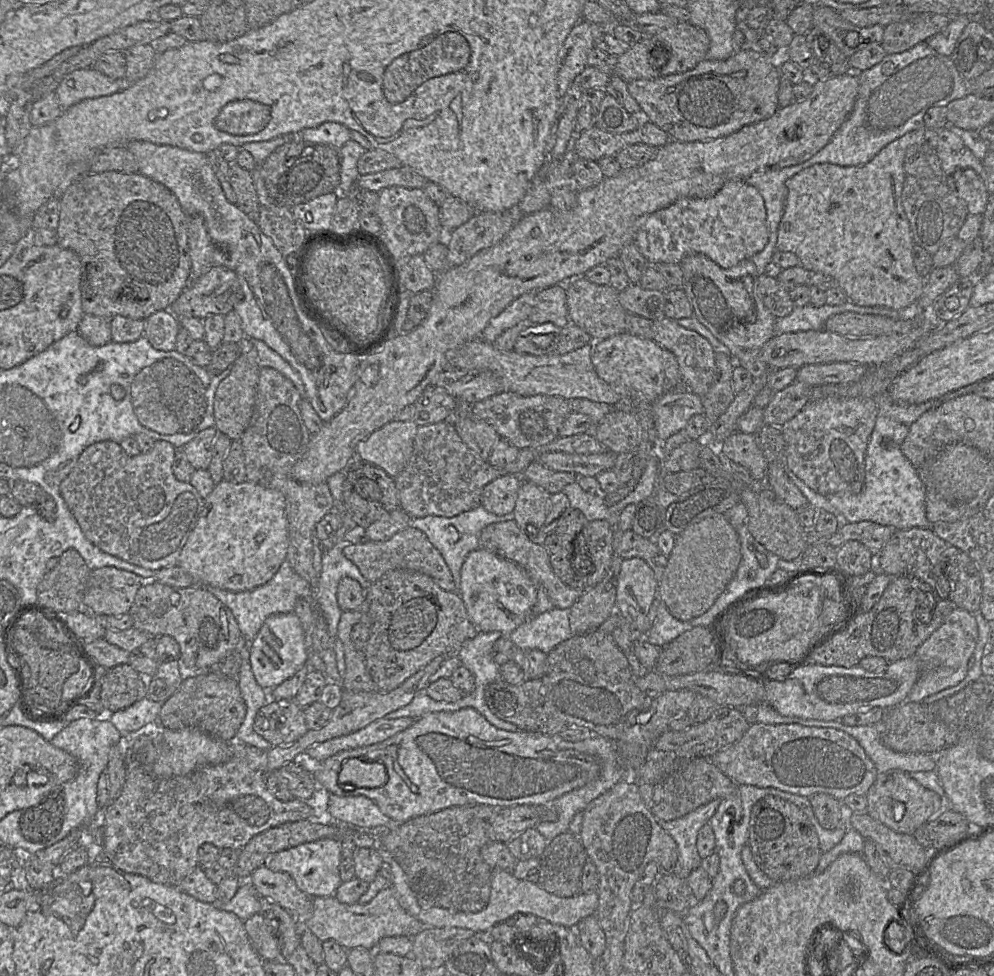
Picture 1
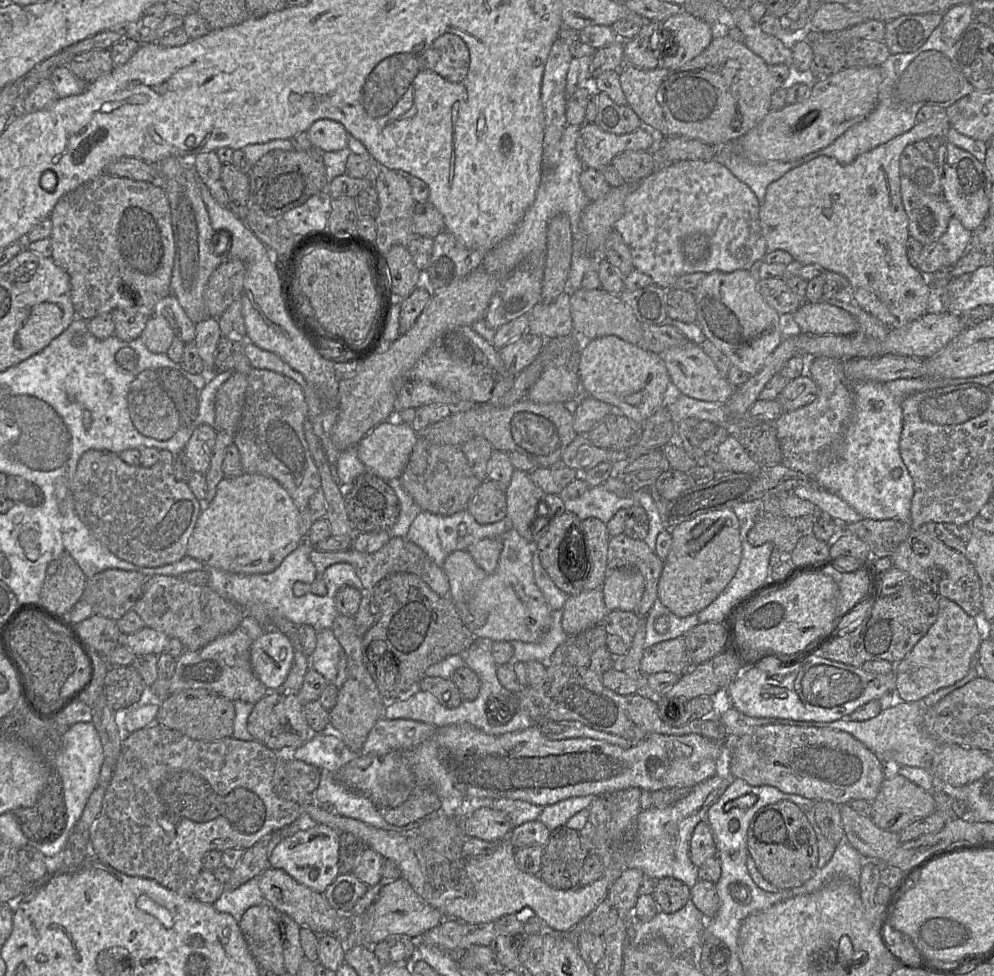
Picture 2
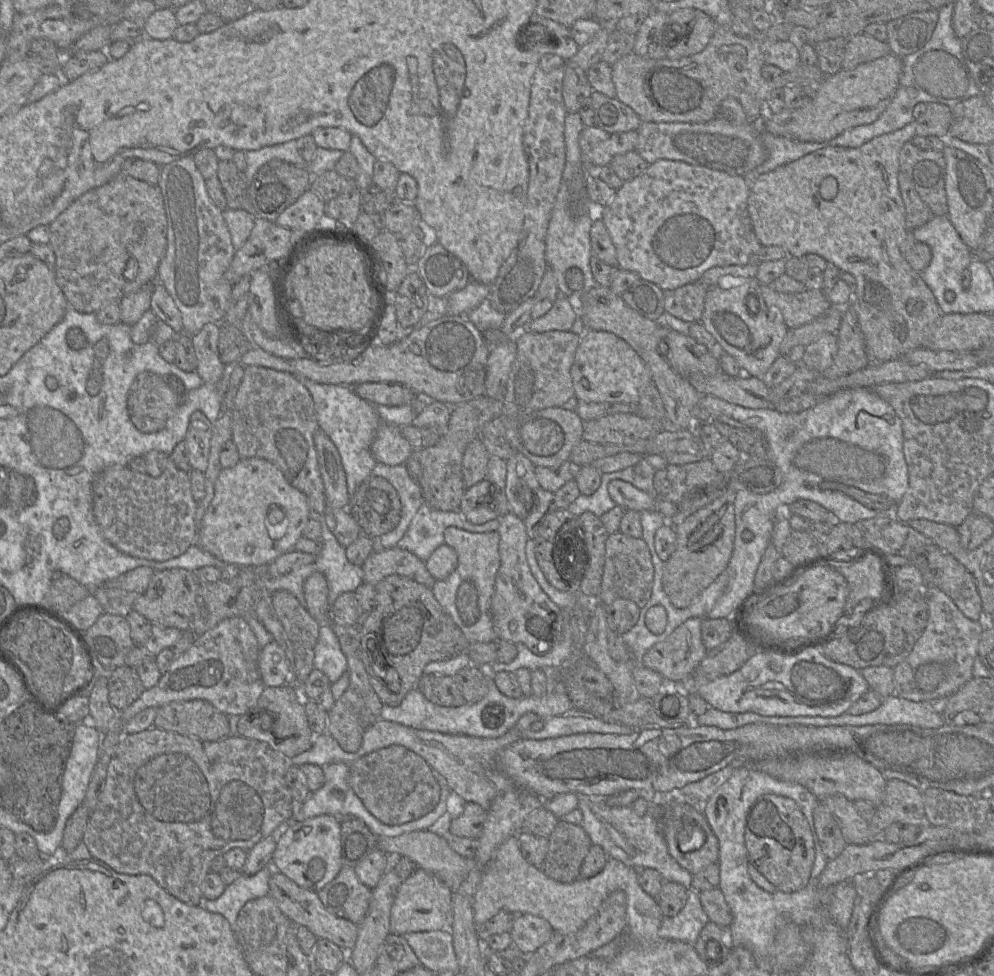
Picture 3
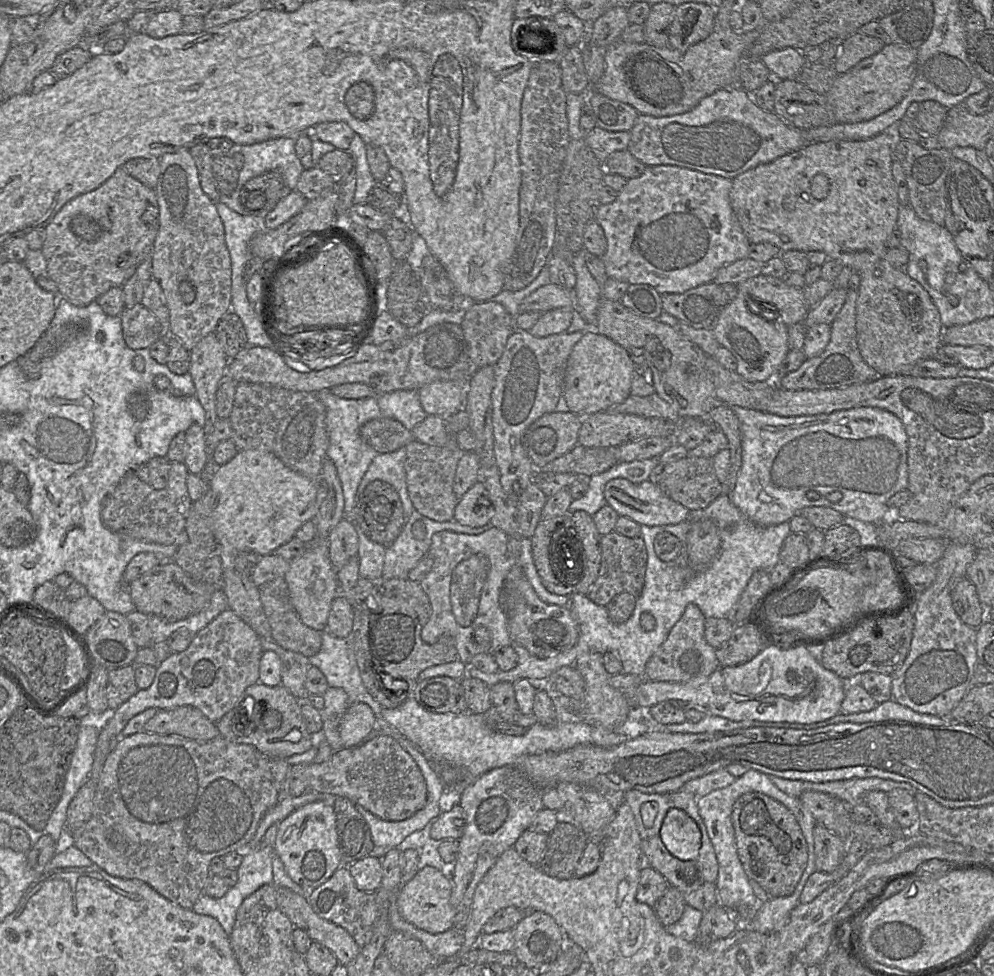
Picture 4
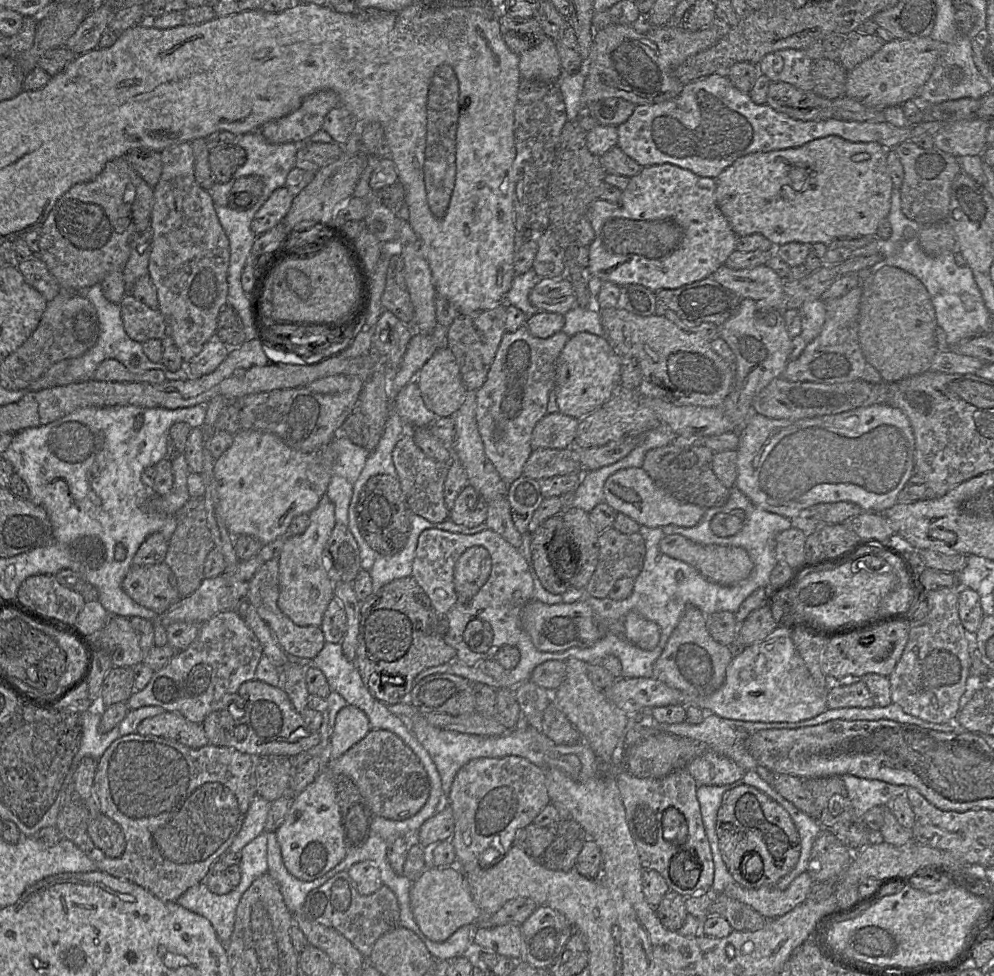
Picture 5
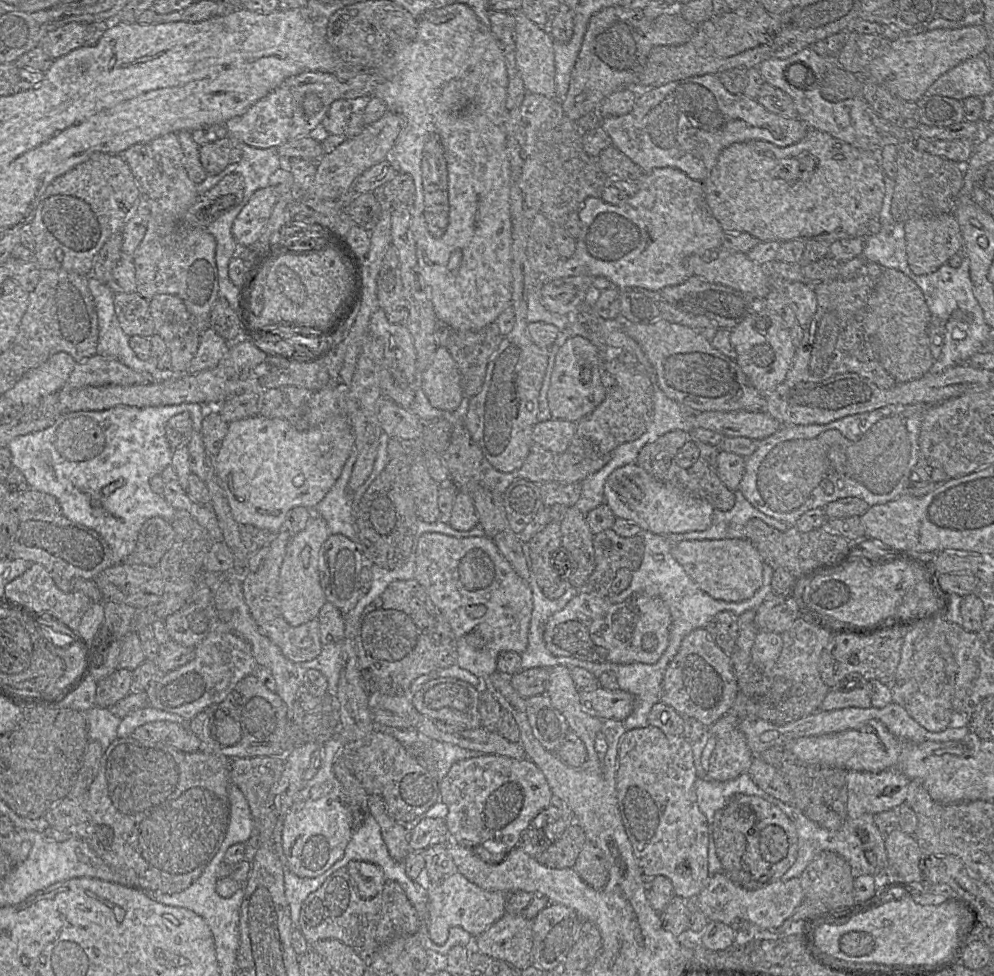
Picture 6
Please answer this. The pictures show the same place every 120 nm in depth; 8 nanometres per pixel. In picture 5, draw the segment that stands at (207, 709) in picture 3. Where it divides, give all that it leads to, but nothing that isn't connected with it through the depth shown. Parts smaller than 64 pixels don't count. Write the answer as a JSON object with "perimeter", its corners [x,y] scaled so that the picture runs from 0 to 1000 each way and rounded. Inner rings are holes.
{"perimeter":[[[165,730],[146,737],[137,751],[172,757],[195,767],[210,762],[203,742],[190,739],[179,730]]]}

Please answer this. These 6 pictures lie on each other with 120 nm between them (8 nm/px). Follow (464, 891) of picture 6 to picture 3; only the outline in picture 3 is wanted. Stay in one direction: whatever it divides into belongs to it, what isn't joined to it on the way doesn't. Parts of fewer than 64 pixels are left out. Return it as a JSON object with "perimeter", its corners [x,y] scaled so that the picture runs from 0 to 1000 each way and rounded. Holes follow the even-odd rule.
{"perimeter":[[[420,889],[400,909],[392,936],[392,956],[408,957],[450,952],[453,943],[455,913],[436,895]]]}

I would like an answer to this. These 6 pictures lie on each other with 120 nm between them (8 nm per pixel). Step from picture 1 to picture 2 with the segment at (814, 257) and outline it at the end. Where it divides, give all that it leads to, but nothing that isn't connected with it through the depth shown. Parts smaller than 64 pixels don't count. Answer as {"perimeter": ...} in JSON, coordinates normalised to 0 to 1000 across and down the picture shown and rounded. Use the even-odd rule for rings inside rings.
{"perimeter":[[[942,112],[936,122],[922,126],[913,135],[864,159],[855,168],[846,168],[838,161],[823,160],[791,176],[773,190],[769,206],[765,208],[764,225],[772,258],[789,256],[800,267],[820,270],[827,277],[848,282],[855,290],[859,310],[894,337],[907,335],[928,325],[939,310],[939,296],[934,284],[913,266],[912,246],[915,241],[906,202],[905,161],[911,150],[936,139],[952,140],[955,132],[952,112]]]}

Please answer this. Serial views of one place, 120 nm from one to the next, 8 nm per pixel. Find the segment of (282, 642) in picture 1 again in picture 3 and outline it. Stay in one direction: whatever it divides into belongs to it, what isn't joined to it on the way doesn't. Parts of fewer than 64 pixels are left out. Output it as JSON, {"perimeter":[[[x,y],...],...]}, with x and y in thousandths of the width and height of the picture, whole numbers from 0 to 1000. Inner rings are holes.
{"perimeter":[[[276,656],[263,664],[260,685],[267,703],[279,704],[294,701],[294,688],[287,667]]]}

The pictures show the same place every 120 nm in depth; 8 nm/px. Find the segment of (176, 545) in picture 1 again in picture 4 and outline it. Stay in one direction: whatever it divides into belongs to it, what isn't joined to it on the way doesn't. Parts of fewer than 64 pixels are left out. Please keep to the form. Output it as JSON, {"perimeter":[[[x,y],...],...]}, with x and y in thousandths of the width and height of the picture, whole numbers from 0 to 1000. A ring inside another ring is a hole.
{"perimeter":[[[172,473],[169,496],[165,501],[158,502],[150,495],[141,492],[136,484],[129,484],[103,514],[102,532],[104,537],[113,545],[125,547],[135,552],[164,558],[174,557],[180,547],[186,543],[187,534],[194,515],[189,505],[189,486],[190,483],[185,473]]]}

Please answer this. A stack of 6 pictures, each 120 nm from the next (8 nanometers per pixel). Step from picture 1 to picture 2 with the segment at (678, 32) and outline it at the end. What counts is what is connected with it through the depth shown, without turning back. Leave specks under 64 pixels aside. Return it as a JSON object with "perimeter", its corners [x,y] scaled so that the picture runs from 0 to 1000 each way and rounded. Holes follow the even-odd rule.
{"perimeter":[[[686,11],[667,23],[664,29],[666,50],[663,69],[682,70],[705,55],[717,41],[717,27]]]}

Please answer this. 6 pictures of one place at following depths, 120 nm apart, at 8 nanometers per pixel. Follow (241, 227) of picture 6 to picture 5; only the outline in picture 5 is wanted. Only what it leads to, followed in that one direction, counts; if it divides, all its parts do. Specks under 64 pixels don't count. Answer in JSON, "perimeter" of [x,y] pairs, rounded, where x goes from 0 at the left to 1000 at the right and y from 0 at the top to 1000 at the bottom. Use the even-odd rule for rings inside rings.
{"perimeter":[[[287,192],[278,194],[253,227],[253,236],[257,241],[261,242],[284,227],[295,205],[296,201]]]}

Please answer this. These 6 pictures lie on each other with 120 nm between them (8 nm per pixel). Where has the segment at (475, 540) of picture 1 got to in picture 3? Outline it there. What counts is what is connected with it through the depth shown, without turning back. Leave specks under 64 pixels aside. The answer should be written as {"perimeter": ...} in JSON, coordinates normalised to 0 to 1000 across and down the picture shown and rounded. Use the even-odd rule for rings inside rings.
{"perimeter":[[[426,516],[398,560],[409,564],[429,576],[441,560],[448,557],[447,545],[451,540],[460,540],[474,546],[489,546],[501,544],[502,539],[501,532],[478,538],[463,524],[446,525]]]}

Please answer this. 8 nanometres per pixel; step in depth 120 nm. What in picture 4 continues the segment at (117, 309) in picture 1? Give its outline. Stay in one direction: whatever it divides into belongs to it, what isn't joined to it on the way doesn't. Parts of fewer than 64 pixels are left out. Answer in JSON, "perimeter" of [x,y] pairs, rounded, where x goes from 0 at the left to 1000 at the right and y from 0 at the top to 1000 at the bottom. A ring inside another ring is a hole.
{"perimeter":[[[123,170],[96,195],[68,206],[45,234],[46,244],[42,253],[48,281],[58,294],[59,305],[76,314],[87,314],[111,295],[123,294],[138,273],[154,262],[159,235],[160,212],[156,193],[147,192],[131,180]]]}

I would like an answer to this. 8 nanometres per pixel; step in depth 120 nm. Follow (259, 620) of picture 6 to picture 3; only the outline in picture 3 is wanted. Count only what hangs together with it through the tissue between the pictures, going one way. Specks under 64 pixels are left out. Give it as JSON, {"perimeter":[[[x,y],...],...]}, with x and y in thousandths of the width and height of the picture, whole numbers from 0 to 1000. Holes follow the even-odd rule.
{"perimeter":[[[290,606],[273,609],[275,626],[295,659],[316,663],[320,657],[322,640],[308,623]]]}

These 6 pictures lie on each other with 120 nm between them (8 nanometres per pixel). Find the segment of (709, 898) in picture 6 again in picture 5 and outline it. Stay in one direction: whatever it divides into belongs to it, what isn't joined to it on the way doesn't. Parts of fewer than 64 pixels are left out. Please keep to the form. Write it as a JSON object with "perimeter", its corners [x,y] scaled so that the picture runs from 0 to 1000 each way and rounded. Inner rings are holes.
{"perimeter":[[[809,893],[789,912],[785,912],[781,908],[753,911],[737,905],[731,908],[725,916],[755,928],[771,942],[780,942],[809,924],[818,906],[819,903],[815,897]]]}

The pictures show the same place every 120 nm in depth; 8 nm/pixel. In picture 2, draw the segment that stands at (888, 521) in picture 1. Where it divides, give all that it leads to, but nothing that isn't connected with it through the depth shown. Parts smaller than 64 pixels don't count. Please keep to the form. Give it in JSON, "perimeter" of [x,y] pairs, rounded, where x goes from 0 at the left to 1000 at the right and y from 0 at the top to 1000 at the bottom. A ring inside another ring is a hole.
{"perimeter":[[[870,390],[857,393],[858,423],[847,453],[837,461],[837,472],[820,488],[823,499],[802,499],[798,505],[823,519],[826,527],[833,527],[844,538],[876,533],[905,533],[914,535],[920,494],[905,465],[908,426],[905,412],[891,398],[890,392]]]}

